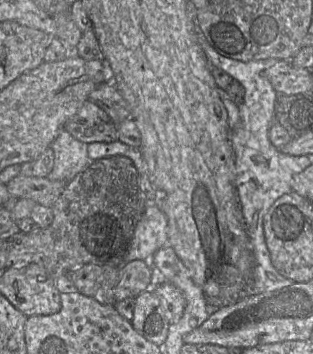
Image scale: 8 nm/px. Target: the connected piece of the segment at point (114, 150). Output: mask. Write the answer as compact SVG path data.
M61 129L52 142L51 149L54 152L54 165L46 177L52 181L71 182L93 160L109 156L124 156L129 146L118 139L110 143L86 144Z

